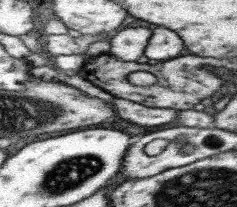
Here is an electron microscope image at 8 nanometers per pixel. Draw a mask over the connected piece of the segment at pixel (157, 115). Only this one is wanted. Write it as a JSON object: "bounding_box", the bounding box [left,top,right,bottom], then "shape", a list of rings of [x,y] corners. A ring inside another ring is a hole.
{"bounding_box":[109,98,177,127],"shape":[[[113,98],[109,104],[118,118],[127,120],[127,123],[137,124],[142,127],[171,123],[177,118],[175,108],[148,108],[119,98]]]}

